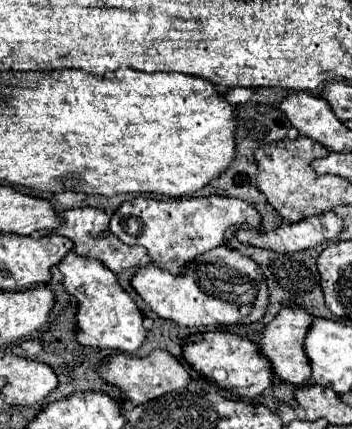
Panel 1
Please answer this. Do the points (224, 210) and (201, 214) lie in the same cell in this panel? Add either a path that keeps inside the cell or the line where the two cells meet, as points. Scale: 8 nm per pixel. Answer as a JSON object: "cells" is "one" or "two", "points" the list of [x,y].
{"cells":"one","points":[[213,219]]}

